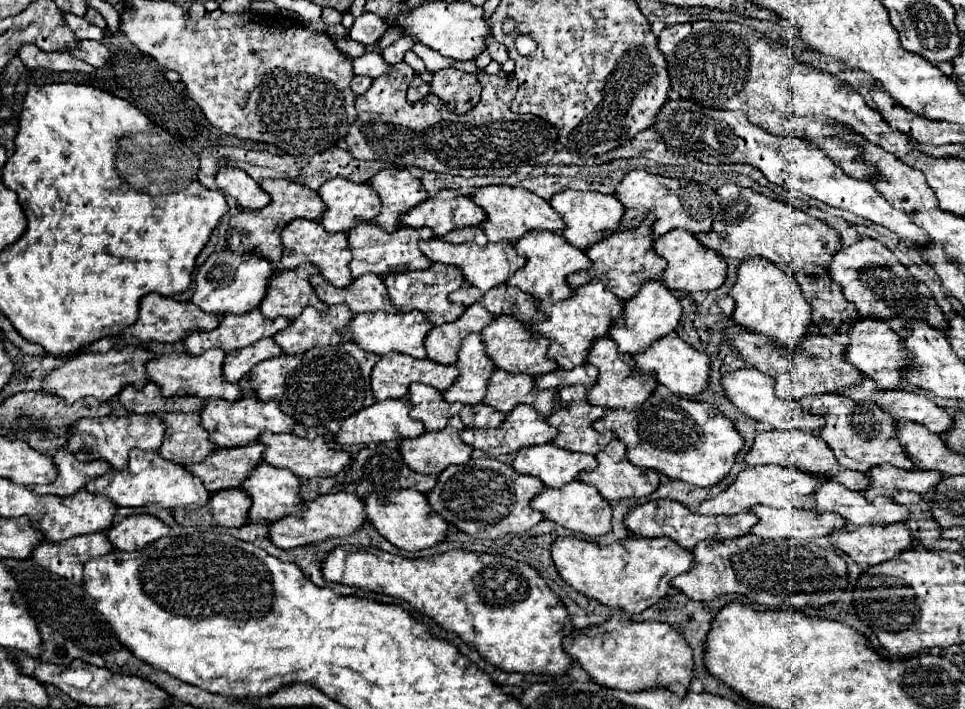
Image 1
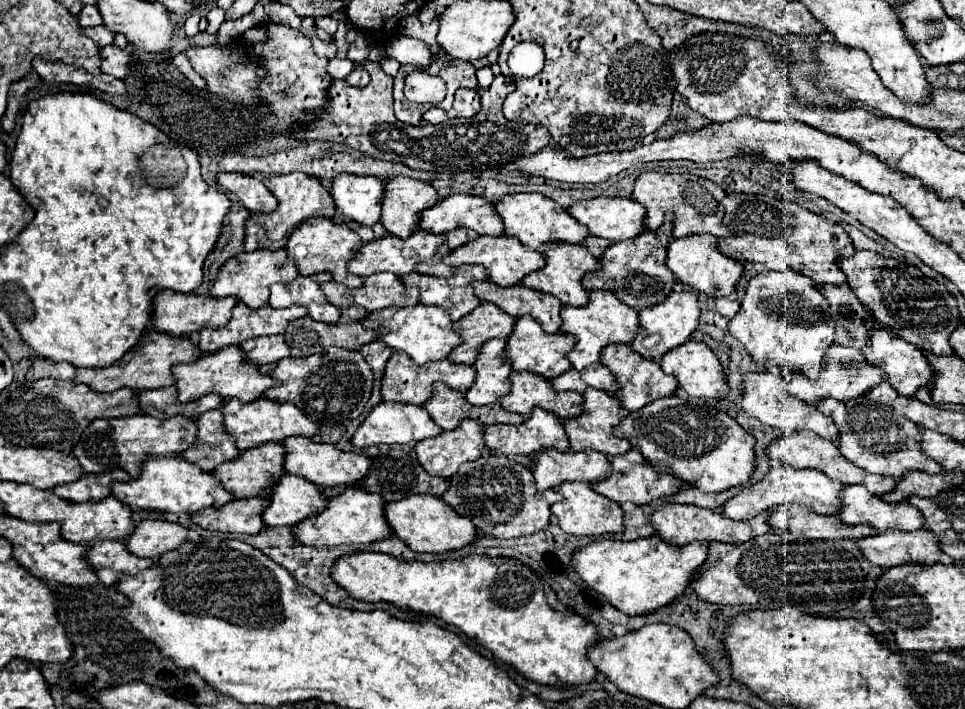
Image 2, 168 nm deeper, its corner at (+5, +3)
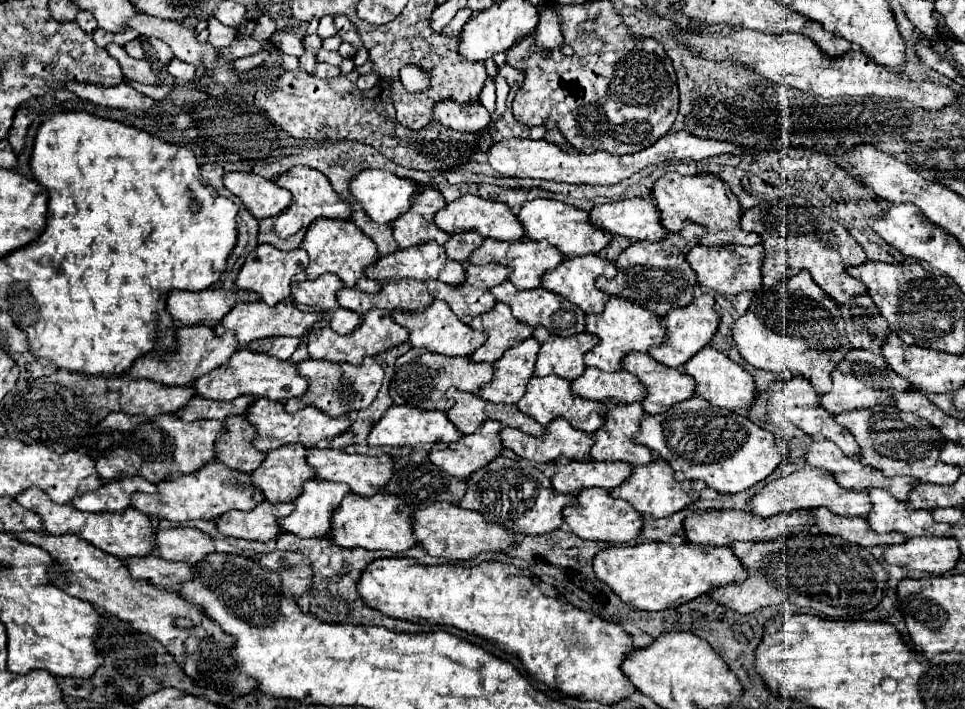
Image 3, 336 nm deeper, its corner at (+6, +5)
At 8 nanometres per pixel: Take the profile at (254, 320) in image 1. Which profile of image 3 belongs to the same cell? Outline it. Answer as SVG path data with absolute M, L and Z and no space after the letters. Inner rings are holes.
M284 300L272 308L268 304L262 304L262 302L254 302L254 304L238 302L238 304L234 304L234 308L223 318L220 326L217 326L215 330L217 330L218 335L222 335L228 330L234 330L240 346L246 346L252 340L268 338L268 336L304 336L320 320L322 320L322 314L304 312L296 304L292 304L290 300Z

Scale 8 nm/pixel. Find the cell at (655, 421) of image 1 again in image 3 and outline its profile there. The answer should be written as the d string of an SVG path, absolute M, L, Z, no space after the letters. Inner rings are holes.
M690 398L686 402L680 402L672 406L668 412L650 416L646 414L642 420L642 426L638 434L634 436L634 442L648 446L652 452L656 452L662 460L670 462L676 480L704 480L708 488L718 490L720 494L736 494L744 492L758 482L764 482L786 458L788 458L788 448L784 452L784 446L776 440L776 436L760 426L756 426L752 420L748 420L742 414L730 412L730 410L718 410L704 398Z

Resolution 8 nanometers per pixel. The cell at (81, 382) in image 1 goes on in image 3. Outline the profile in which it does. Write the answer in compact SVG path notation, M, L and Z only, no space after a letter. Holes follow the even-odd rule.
M184 326L178 328L178 346L176 352L162 352L158 354L146 354L142 358L138 358L134 362L134 366L130 368L128 376L130 378L148 378L160 384L168 384L168 386L186 386L194 380L198 380L200 376L208 374L210 370L226 364L230 360L230 356L238 350L238 340L234 336L234 332L224 332L224 336L216 336L216 332L208 326Z

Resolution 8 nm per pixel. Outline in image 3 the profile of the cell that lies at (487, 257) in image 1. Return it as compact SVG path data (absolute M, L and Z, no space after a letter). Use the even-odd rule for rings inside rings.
M486 238L484 244L470 256L472 264L490 264L490 262L496 262L496 264L508 264L508 266L512 266L514 272L512 272L510 280L512 280L512 284L518 290L532 290L532 288L542 286L542 276L548 270L554 270L564 260L566 258L562 256L562 252L558 252L558 248L554 248L552 244L546 244L546 242L534 242L534 240L500 242L500 240L494 240L494 238Z

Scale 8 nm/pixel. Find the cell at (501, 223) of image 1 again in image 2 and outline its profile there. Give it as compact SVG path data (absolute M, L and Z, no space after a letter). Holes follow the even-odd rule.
M505 194L495 202L495 210L501 216L505 236L517 236L525 246L539 250L543 242L569 242L579 244L587 238L587 228L569 216L559 204L543 194Z

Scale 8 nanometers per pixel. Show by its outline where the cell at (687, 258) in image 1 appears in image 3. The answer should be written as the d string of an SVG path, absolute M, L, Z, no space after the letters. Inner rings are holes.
M698 246L692 248L686 256L692 270L698 274L698 282L708 286L724 296L736 296L744 290L758 290L762 286L762 262L764 262L764 248L758 246L724 246L724 248L708 248Z

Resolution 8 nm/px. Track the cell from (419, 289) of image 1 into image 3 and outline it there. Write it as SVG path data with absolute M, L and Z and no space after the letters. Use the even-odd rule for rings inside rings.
M486 264L466 268L466 282L462 288L452 288L438 280L428 280L428 290L436 300L448 304L448 308L460 318L460 322L470 324L476 316L494 308L496 298L492 296L492 288L508 280L510 268L502 264Z

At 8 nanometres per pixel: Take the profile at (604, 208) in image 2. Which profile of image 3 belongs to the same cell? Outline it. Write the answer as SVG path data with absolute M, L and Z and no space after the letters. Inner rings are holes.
M646 198L600 204L590 212L590 224L618 236L628 236L632 242L658 242L670 234L660 222L656 204Z

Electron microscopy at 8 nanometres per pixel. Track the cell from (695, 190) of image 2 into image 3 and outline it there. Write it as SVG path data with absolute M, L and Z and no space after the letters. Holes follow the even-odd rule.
M668 172L656 182L654 200L658 210L662 212L662 226L666 226L666 230L680 232L684 220L690 220L708 228L708 234L702 238L704 246L712 248L712 246L730 246L730 244L740 244L740 246L762 244L762 238L758 234L752 234L740 228L742 206L738 204L738 198L732 194L730 186L718 180L714 174L682 176L678 172Z

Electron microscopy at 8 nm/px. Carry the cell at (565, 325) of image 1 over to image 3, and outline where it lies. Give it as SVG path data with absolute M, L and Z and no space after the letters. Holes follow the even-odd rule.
M612 296L602 314L588 314L586 316L586 332L600 338L600 344L586 352L584 364L596 366L604 372L620 372L622 360L630 352L648 352L650 348L662 344L666 338L666 328L662 326L662 318L630 300Z

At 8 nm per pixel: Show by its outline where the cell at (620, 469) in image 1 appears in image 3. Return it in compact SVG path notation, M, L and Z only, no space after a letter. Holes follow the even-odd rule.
M658 458L646 466L634 466L630 480L626 480L618 488L614 488L610 494L614 498L622 498L622 500L630 502L644 516L666 518L682 508L688 508L696 500L700 500L700 490L704 490L704 488L706 488L706 484L702 480L686 480L686 482L674 480L674 472L672 472L670 464L666 464L666 460Z

